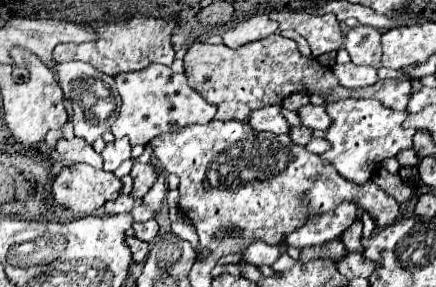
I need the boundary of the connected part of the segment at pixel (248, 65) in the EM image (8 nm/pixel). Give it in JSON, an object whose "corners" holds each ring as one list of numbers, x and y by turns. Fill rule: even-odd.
{"corners":[[274,33,266,39,246,43,238,49,230,49,226,45,208,45,208,43,194,43,188,47,184,55,184,69,188,83,212,105,218,107,214,119,230,121,240,119,246,121,254,109,270,103,282,103,292,93,304,95,320,95,326,103,338,99,376,99,388,109,406,111,406,105,412,95,412,87,408,79,386,79,376,81,370,87,362,89,348,89,342,87,332,73,332,69,320,65,316,59,306,59,300,55,296,41]]}

